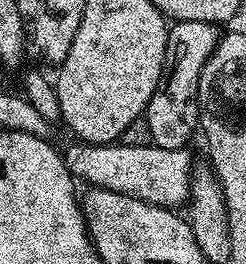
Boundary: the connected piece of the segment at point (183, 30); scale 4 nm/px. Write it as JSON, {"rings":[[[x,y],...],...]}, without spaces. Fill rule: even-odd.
{"rings":[[[180,20],[169,25],[162,77],[144,113],[144,119],[148,122],[150,144],[153,147],[180,150],[189,145],[188,142],[193,138],[194,132],[196,136],[200,128],[198,123],[200,74],[204,70],[204,62],[208,62],[212,50],[216,50],[219,39],[220,28],[217,24]]]}

